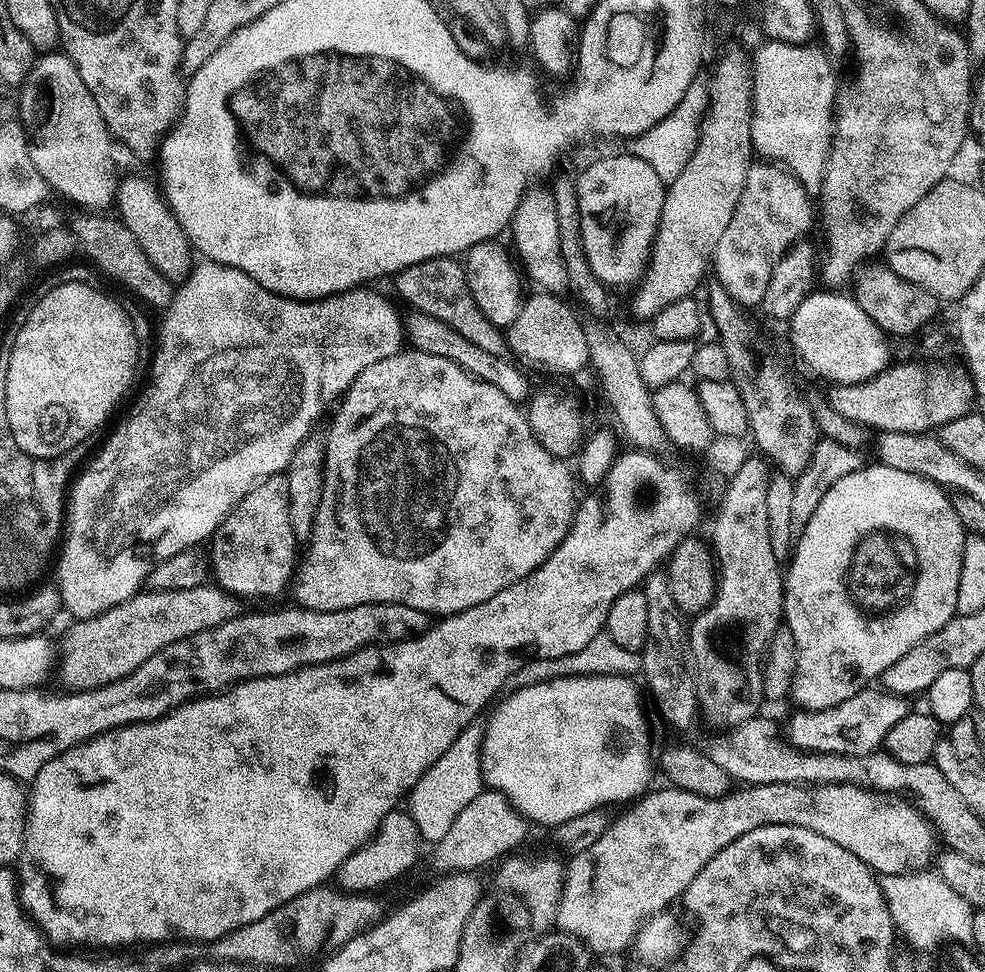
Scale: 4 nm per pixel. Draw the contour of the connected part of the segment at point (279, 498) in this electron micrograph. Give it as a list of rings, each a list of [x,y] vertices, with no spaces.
[[[281,474],[278,476],[271,476],[270,478],[266,478],[258,486],[254,486],[254,490],[250,490],[250,494],[246,494],[246,498],[244,498],[242,502],[238,504],[238,506],[232,511],[227,519],[220,523],[216,533],[210,537],[210,545],[212,544],[212,548],[210,547],[210,572],[214,577],[214,580],[216,576],[215,583],[219,585],[219,587],[223,588],[224,591],[231,593],[232,596],[236,598],[249,596],[249,598],[252,600],[268,600],[271,598],[271,596],[280,596],[283,594],[284,587],[286,587],[288,583],[288,587],[293,583],[294,573],[298,568],[298,560],[296,564],[296,547],[298,547],[298,541],[296,535],[294,534],[294,529],[290,526],[290,514],[288,513],[289,510],[290,482],[288,481],[287,475]]]

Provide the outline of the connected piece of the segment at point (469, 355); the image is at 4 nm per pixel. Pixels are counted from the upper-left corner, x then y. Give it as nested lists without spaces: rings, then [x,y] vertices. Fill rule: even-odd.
[[[415,310],[409,311],[407,314],[409,316],[406,316],[406,334],[415,351],[450,358],[450,362],[462,366],[471,376],[502,390],[502,394],[506,394],[506,398],[517,402],[524,402],[529,399],[528,380],[519,372],[521,369],[507,355],[504,355],[505,357],[499,356],[499,351],[487,352],[478,346],[474,346],[474,342],[466,342],[466,338],[462,338],[462,334],[458,334],[458,330],[450,330],[450,326],[446,326],[446,322],[438,322],[436,318],[430,318]]]

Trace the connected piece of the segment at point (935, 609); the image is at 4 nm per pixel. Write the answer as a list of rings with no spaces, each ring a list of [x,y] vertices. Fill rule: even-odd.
[[[875,462],[869,466],[861,466],[846,478],[838,478],[826,494],[822,494],[822,502],[818,502],[818,510],[810,514],[810,522],[806,522],[804,531],[799,533],[794,544],[794,551],[786,564],[784,576],[784,615],[783,623],[794,634],[796,653],[798,654],[798,666],[796,677],[792,683],[791,699],[797,700],[801,709],[809,712],[826,710],[830,706],[838,706],[838,702],[846,702],[846,698],[854,698],[854,694],[863,692],[869,687],[870,682],[875,681],[898,658],[909,652],[918,642],[930,638],[946,622],[950,622],[956,615],[958,606],[958,578],[962,575],[962,548],[966,531],[958,514],[954,512],[954,506],[949,493],[939,484],[930,482],[918,474],[910,474],[906,470],[894,470],[894,466],[886,466],[882,462]]]

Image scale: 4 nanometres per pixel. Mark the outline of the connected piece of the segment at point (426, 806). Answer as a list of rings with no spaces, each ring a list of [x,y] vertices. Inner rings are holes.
[[[483,723],[468,724],[466,730],[462,730],[462,734],[454,738],[454,746],[450,746],[450,750],[446,750],[446,754],[442,754],[442,758],[438,758],[438,762],[434,762],[434,766],[430,766],[430,770],[426,770],[426,774],[422,774],[422,778],[418,778],[418,782],[412,787],[406,800],[406,808],[412,813],[414,826],[418,826],[425,841],[439,842],[444,839],[458,814],[461,814],[474,798],[478,798],[485,787],[484,770],[480,764],[484,730]]]

